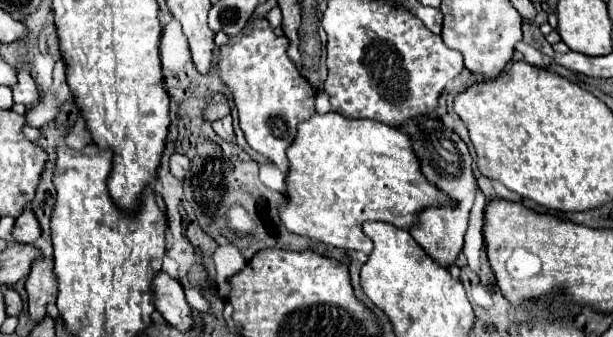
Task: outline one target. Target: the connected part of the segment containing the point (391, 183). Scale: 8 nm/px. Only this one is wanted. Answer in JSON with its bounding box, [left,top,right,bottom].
[280,112,456,254]

